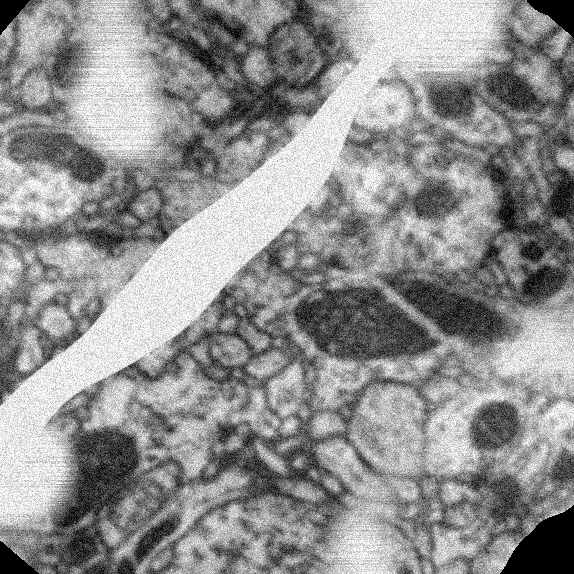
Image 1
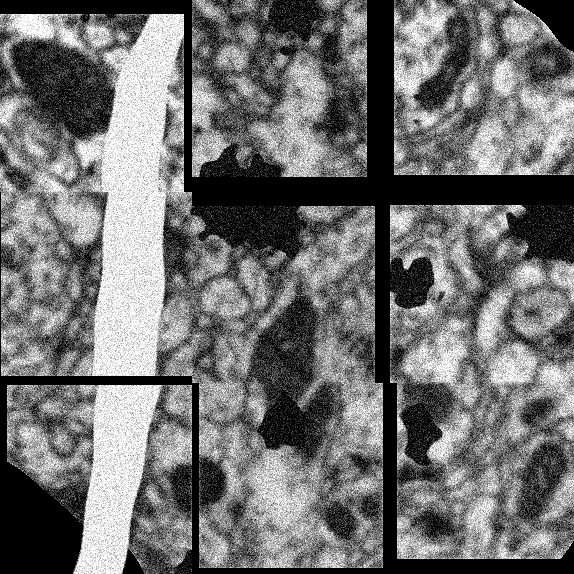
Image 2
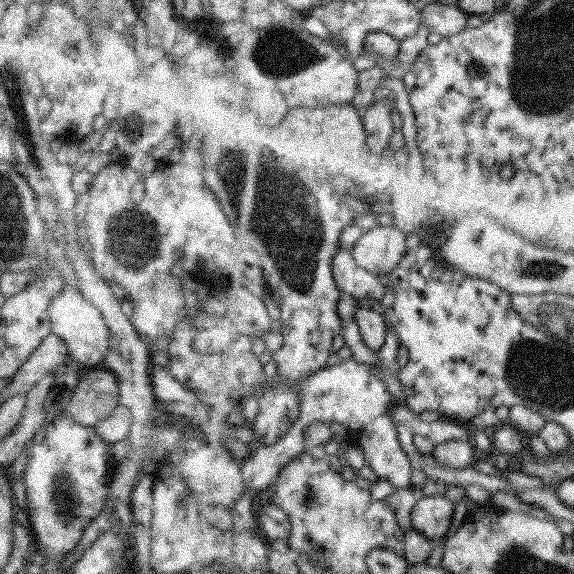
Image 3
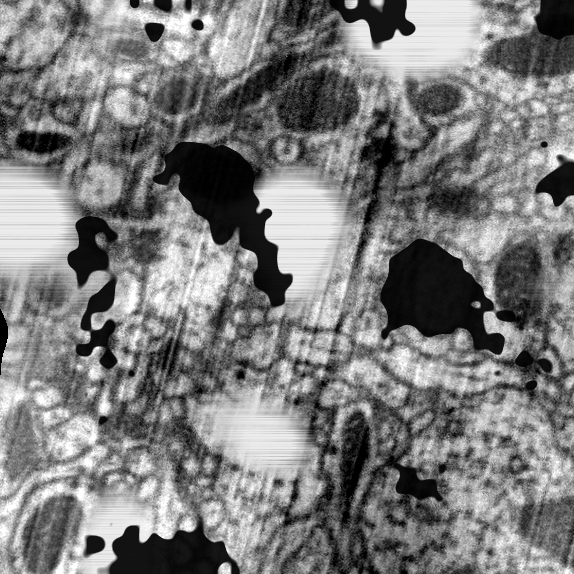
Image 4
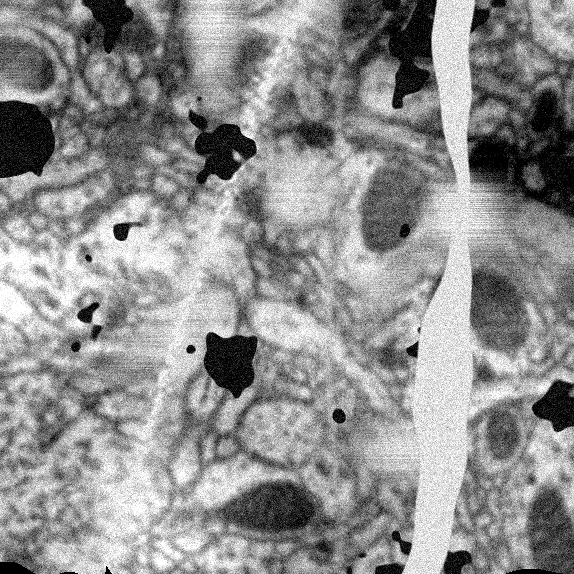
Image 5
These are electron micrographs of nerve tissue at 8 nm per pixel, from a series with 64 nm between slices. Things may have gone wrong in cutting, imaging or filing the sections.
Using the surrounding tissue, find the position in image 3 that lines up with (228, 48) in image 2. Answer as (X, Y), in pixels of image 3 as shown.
(462, 457)

